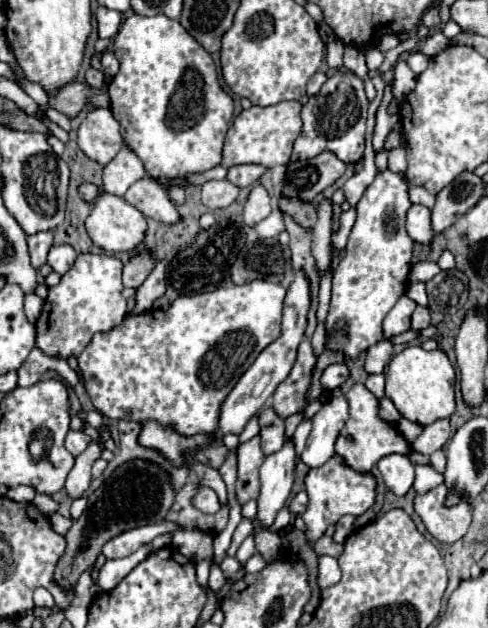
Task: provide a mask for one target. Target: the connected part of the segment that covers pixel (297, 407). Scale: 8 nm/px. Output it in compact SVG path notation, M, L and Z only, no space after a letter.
M303 338L303 342L299 344L297 362L295 362L291 374L287 376L285 382L279 384L279 388L275 390L275 394L271 398L271 406L273 406L275 414L279 414L279 418L287 420L289 416L303 412L307 408L311 376L313 376L315 364L317 364L317 356L313 352L311 340Z

